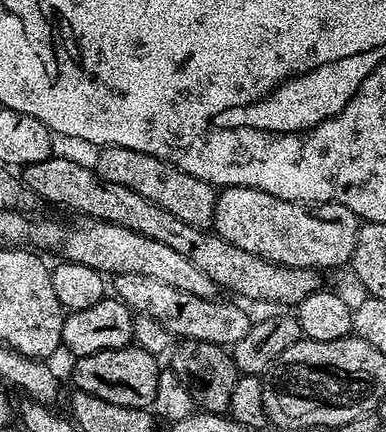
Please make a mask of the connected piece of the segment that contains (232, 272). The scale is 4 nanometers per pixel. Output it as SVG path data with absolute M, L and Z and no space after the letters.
M51 155L40 163L25 166L20 173L22 182L45 204L47 201L50 205L71 209L71 214L95 217L148 235L150 239L156 239L158 243L164 243L172 247L172 251L184 255L184 259L189 259L199 271L204 271L204 275L208 275L219 290L239 293L250 301L271 301L278 305L274 307L297 307L301 301L319 292L319 270L277 265L275 261L260 255L240 251L240 247L232 247L232 243L215 235L209 228L184 223L176 219L172 211L164 211L164 207L144 199L144 195L136 195L136 191L128 191L128 187L120 187L120 183L106 181L91 166L89 169L78 161L58 156Z

